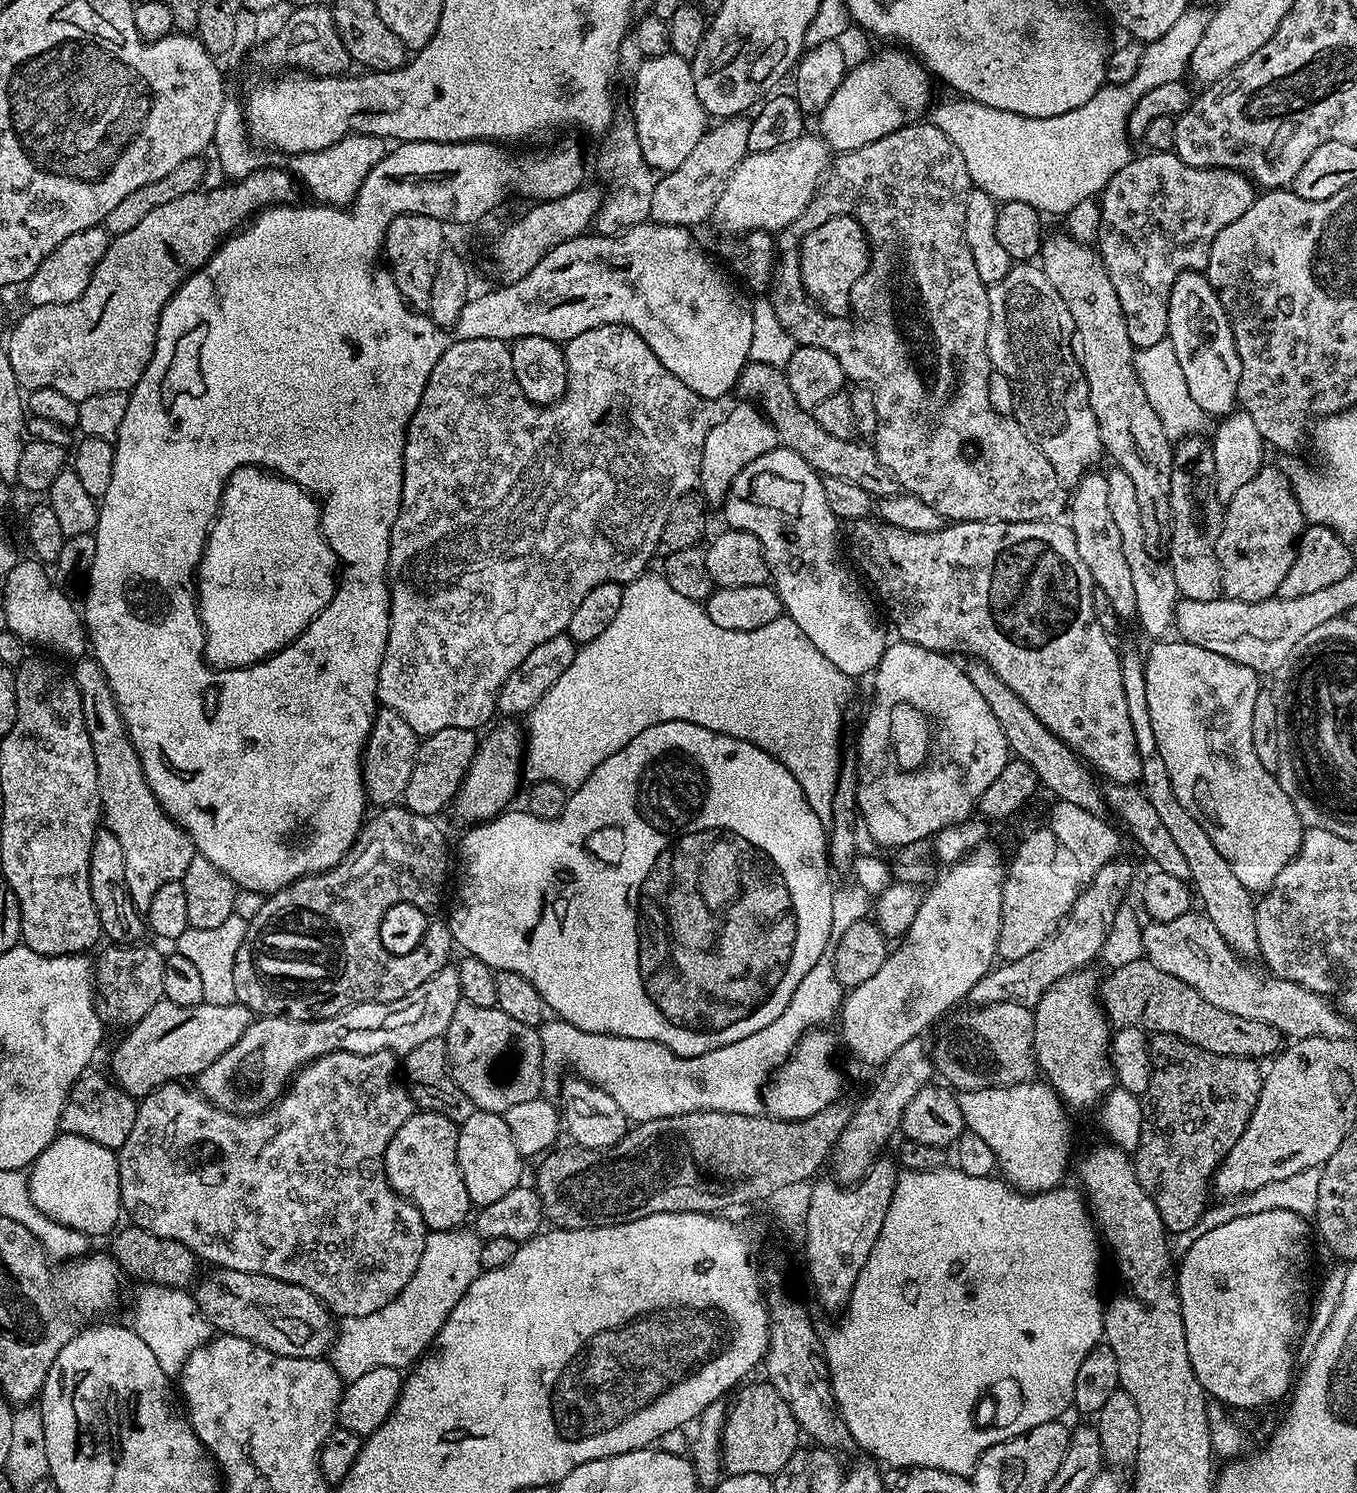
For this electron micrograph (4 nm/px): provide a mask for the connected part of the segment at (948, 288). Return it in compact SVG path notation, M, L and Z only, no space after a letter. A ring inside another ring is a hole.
M913 122L910 124L903 124L898 130L894 130L890 134L886 134L882 138L878 138L878 142L870 142L866 146L862 146L858 150L850 150L849 152L841 152L831 161L830 167L820 185L816 189L816 197L812 199L810 203L806 206L806 210L802 210L802 214L798 214L798 218L794 218L794 222L790 222L790 226L781 228L778 235L775 237L777 258L774 265L774 279L770 285L770 299L772 305L774 306L774 314L778 314L778 322L782 322L784 329L792 335L793 340L796 341L797 345L805 344L806 346L818 346L822 350L830 350L830 354L834 354L834 358L838 358L838 362L842 366L845 377L852 382L867 382L876 398L876 409L878 410L878 420L882 427L880 431L877 432L879 435L879 455L878 459L882 462L888 470L890 470L893 477L895 477L897 485L907 495L917 496L922 498L922 502L926 502L926 506L934 506L934 510L938 510L938 514L944 517L945 521L948 522L959 522L962 520L1004 520L1008 524L1013 524L1014 522L1038 522L1039 520L1056 520L1057 517L1065 511L1066 505L1070 500L1069 489L1065 486L1062 481L1058 478L1058 474L1054 470L1054 466L1046 458L1046 454L1042 454L1042 450L1038 450L1038 446L1034 443L1028 435L1024 433L1024 427L1021 424L1016 423L1012 416L1005 416L1004 419L998 419L998 414L992 416L995 412L994 406L990 406L990 394L988 393L988 379L990 374L994 371L990 358L988 357L988 347L986 346L986 338L988 337L988 327L990 326L990 302L988 301L988 289L989 285L982 282L982 278L978 278L978 269L974 266L974 258L970 258L970 246L966 242L966 234L964 233L964 223L966 222L966 198L969 192L973 191L974 185L970 174L966 170L966 158L962 158L962 154L958 154L958 146L954 146L954 142L950 142L950 138L946 138L946 134L942 134L942 130L938 130L938 126L934 126L931 122ZM831 216L852 216L854 219L861 224L864 228L865 234L868 236L868 245L871 248L871 260L869 262L868 268L865 273L862 274L852 288L851 294L851 307L856 310L857 314L861 316L864 320L850 320L851 318L845 318L843 316L829 316L825 311L821 310L813 301L810 299L807 292L804 290L803 282L800 280L800 243L804 236L810 234L814 222L824 221L830 219ZM955 364L960 365L960 372L963 373L963 388L960 388L956 393L955 397L952 397L952 385L953 385L953 367ZM947 403L947 410L941 409L941 404Z

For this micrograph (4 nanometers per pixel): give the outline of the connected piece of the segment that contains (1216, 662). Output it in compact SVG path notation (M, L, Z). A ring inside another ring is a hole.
M1168 638L1153 644L1156 645L1146 652L1144 662L1146 706L1150 706L1150 726L1154 726L1154 742L1158 746L1158 754L1162 762L1166 762L1166 774L1170 774L1170 782L1174 782L1174 794L1178 794L1178 802L1186 806L1186 811L1198 821L1198 826L1202 826L1202 830L1210 834L1214 846L1218 846L1218 854L1222 854L1222 858L1230 862L1230 870L1234 870L1238 882L1242 882L1242 886L1246 886L1253 894L1263 894L1274 882L1274 878L1278 878L1278 874L1282 874L1282 870L1298 854L1306 829L1298 818L1298 810L1294 810L1292 797L1286 794L1286 790L1282 790L1275 775L1268 772L1266 766L1262 766L1262 762L1258 762L1258 754L1254 754L1252 723L1254 722L1254 702L1262 691L1261 677L1254 670L1250 670L1250 666L1242 666L1230 658L1222 658L1222 654L1214 654L1214 650L1202 650L1202 646L1188 644L1179 638Z

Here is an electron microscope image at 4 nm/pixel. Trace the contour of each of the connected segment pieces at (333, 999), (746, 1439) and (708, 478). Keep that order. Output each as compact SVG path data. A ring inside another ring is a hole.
M384 806L377 812L380 812L377 816L369 815L361 827L357 856L349 855L329 872L304 876L271 893L262 910L248 921L246 938L234 962L237 1004L244 1004L254 1014L286 1016L289 1020L321 1020L345 1012L355 1004L392 1004L449 967L454 941L447 923L429 923L428 933L410 954L390 954L382 946L380 937L382 914L390 906L405 902L429 906L439 902L448 880L448 840L431 816L414 814L403 806Z
M745 1383L735 1393L736 1401L731 1401L728 1409L722 1441L722 1468L728 1474L762 1474L773 1477L778 1470L782 1470L790 1454L801 1447L800 1424L794 1418L786 1398L782 1398L782 1394L778 1394L772 1384L752 1383Z
M736 402L717 424L715 421L709 427L706 434L706 446L702 450L702 466L698 481L700 495L709 505L723 505L734 478L738 478L738 474L742 474L742 470L750 466L754 458L774 450L779 444L780 436L776 433L776 428L756 405Z

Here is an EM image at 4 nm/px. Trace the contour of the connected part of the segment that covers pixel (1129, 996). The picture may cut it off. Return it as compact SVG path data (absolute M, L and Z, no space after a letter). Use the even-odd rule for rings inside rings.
M1147 958L1113 968L1107 974L1099 993L1109 1025L1141 1028L1145 1034L1177 1036L1202 1050L1210 1050L1210 1054L1246 1056L1257 1062L1263 1061L1263 1056L1272 1058L1281 1051L1282 1037L1274 1026L1254 1022L1254 1018L1238 1018L1238 1014L1210 1006L1194 986L1182 982L1182 978L1174 978L1174 974L1166 974L1166 970L1158 970Z

